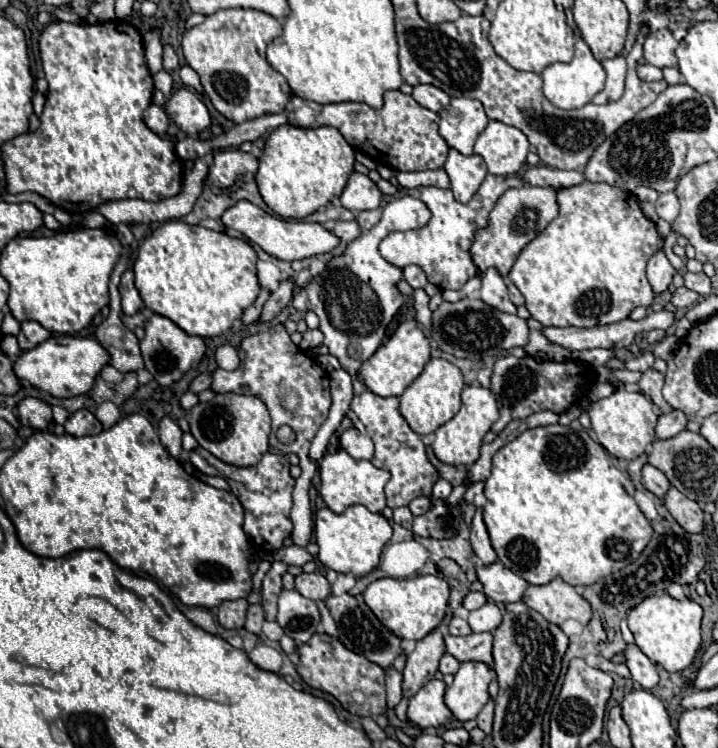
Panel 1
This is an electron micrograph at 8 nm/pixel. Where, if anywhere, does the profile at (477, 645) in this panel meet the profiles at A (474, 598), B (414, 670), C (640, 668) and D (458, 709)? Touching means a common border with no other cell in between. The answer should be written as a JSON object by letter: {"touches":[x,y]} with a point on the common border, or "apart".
{"A":"apart","B":{"touches":[444,641]},"C":"apart","D":{"touches":[478,661]}}

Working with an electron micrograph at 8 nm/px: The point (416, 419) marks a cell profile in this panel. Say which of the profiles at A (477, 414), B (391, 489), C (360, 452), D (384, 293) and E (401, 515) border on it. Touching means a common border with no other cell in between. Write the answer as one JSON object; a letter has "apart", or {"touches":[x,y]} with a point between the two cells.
{"A":{"touches":[455,413]},"B":{"touches":[404,419]},"C":"apart","D":"apart","E":"apart"}

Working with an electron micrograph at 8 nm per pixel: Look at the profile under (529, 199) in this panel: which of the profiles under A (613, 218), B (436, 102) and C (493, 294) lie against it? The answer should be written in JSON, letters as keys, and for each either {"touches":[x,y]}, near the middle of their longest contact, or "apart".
{"A":{"touches":[536,236]},"B":"apart","C":{"touches":[496,269]}}

